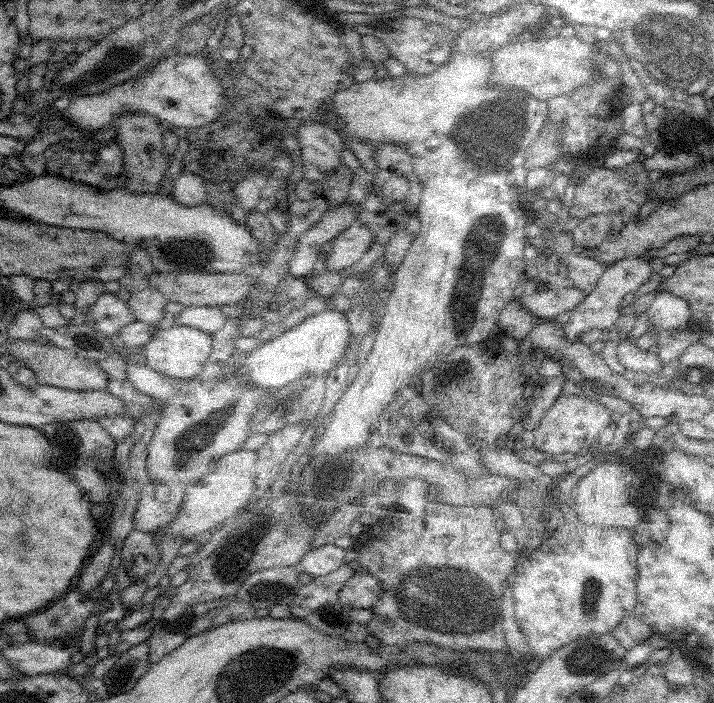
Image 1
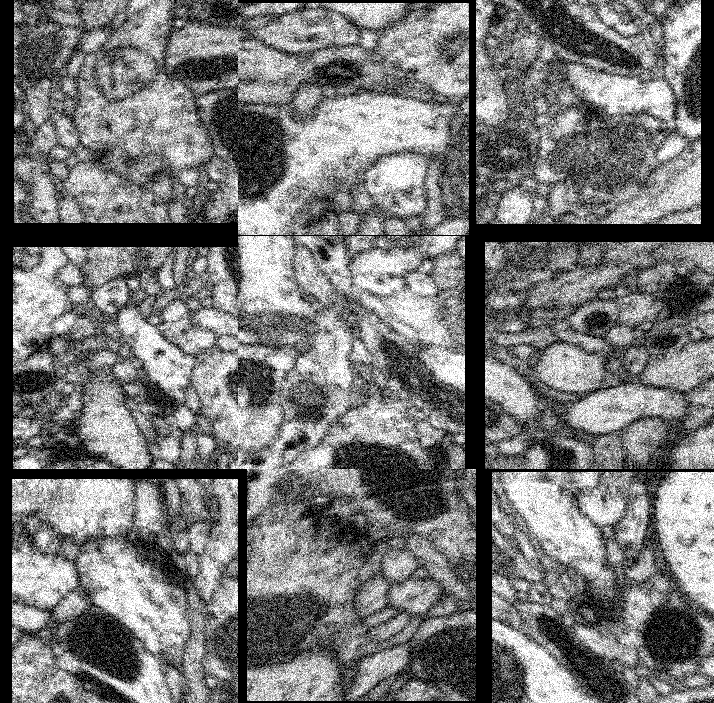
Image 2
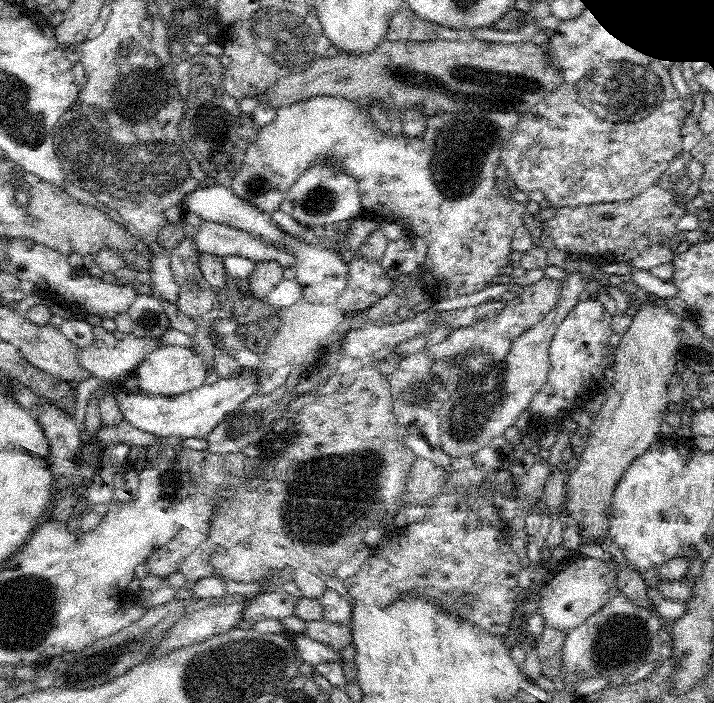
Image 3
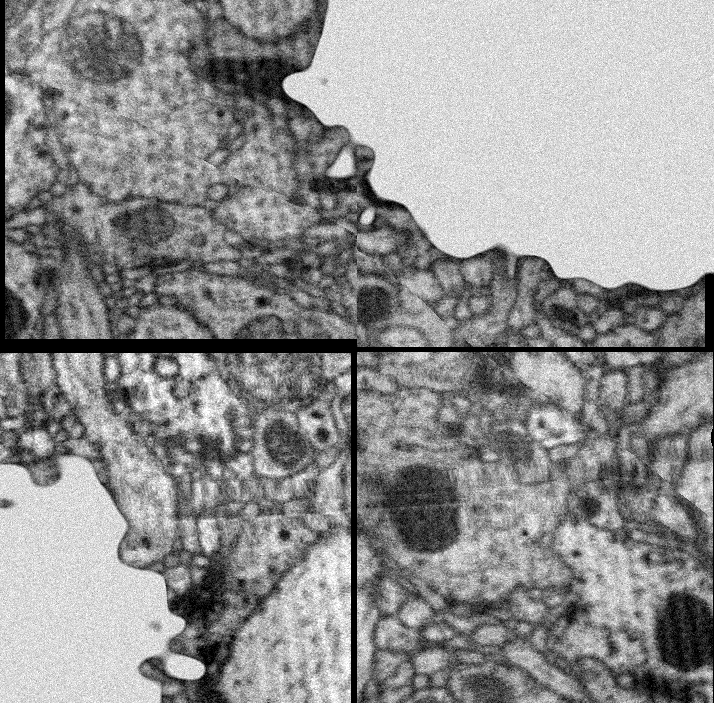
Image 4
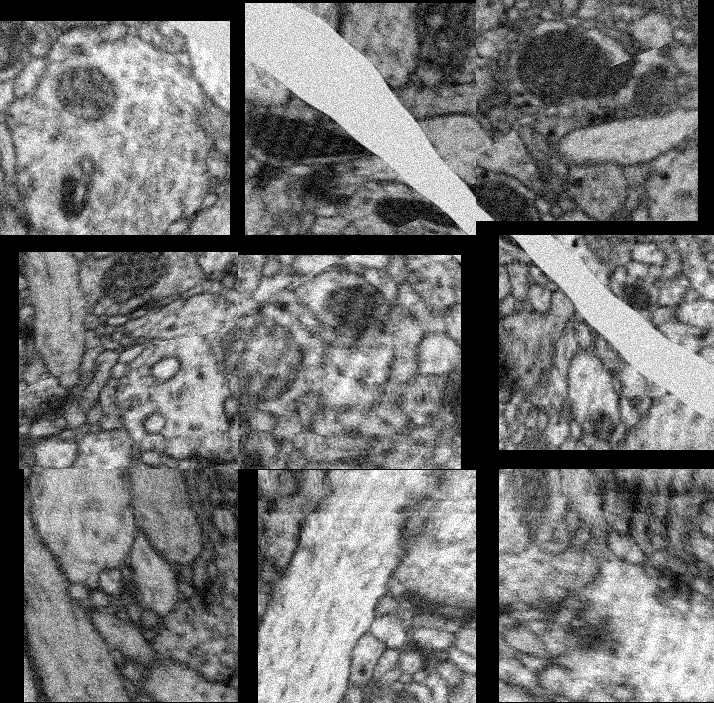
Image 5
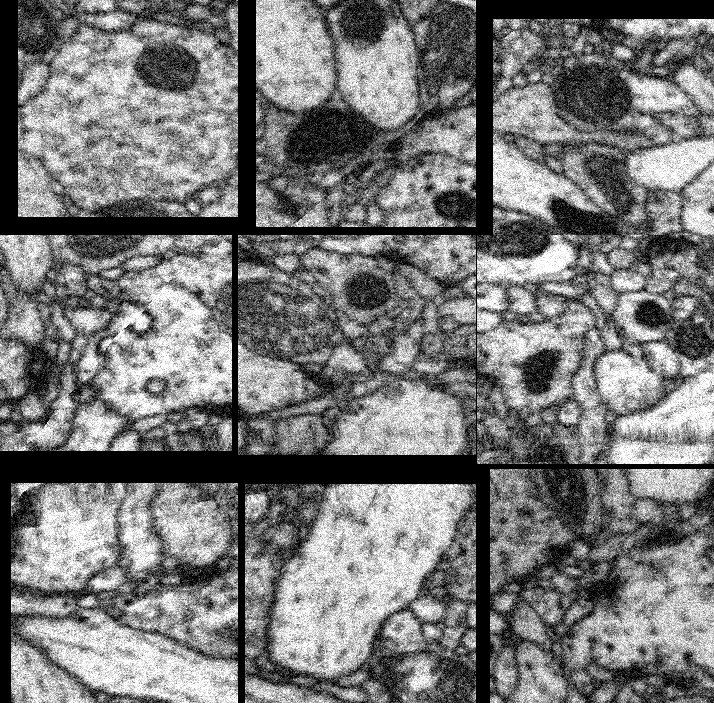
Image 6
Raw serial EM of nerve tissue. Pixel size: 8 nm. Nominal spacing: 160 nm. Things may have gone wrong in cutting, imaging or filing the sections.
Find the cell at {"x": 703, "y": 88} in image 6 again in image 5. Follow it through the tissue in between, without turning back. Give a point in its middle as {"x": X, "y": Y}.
{"x": 653, "y": 32}

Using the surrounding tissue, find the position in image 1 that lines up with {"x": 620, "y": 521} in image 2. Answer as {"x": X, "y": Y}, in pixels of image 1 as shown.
{"x": 112, "y": 518}

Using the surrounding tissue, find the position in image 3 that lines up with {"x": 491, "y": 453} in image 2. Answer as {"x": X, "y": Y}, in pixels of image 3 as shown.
{"x": 249, "y": 456}

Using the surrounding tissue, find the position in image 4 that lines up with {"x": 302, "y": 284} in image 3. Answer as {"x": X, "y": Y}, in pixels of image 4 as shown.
{"x": 397, "y": 262}

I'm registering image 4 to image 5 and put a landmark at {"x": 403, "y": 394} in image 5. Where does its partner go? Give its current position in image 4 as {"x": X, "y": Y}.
{"x": 413, "y": 379}

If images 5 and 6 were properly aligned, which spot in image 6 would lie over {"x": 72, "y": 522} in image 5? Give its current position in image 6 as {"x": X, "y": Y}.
{"x": 55, "y": 534}

